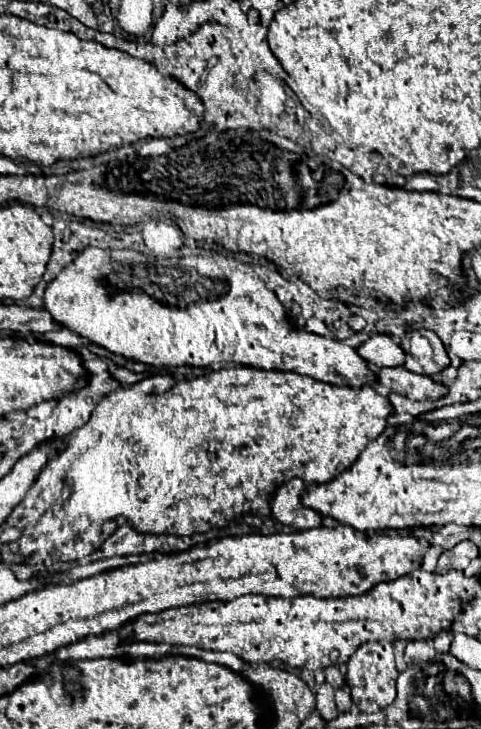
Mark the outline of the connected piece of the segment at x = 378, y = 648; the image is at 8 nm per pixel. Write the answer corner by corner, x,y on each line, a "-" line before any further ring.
387,640
363,642
347,662
347,682
353,702
363,712
379,712
395,700
395,650

